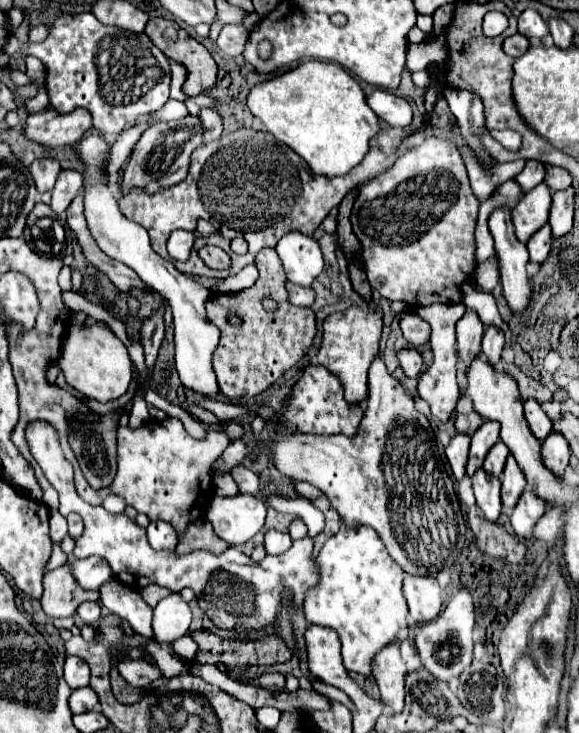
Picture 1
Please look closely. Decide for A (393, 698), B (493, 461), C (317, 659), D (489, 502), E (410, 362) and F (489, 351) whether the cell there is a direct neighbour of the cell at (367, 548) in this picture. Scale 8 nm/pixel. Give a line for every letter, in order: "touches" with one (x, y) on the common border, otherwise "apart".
A: touches (377, 653)
B: apart
C: touches (339, 642)
D: apart
E: apart
F: apart

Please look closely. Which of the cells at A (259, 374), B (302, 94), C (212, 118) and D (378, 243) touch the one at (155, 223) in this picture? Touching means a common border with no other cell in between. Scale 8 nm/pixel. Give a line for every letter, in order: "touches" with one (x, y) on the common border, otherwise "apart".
A: touches (260, 250)
B: touches (308, 164)
C: touches (212, 140)
D: touches (386, 170)

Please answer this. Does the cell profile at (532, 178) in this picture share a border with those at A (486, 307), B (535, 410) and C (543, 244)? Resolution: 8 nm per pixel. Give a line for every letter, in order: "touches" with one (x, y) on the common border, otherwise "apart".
A: apart
B: apart
C: apart

